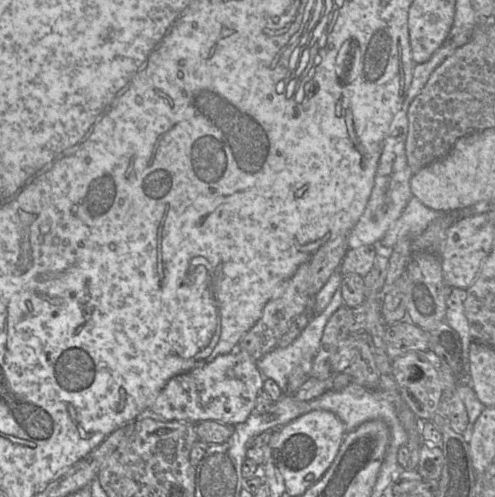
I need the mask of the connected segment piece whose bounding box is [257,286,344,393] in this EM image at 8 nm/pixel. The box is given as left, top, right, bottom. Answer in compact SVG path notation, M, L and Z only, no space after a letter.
M340 286L328 306L313 316L306 328L290 345L283 348L276 347L257 360L264 378L274 380L283 393L286 393L289 375L295 367L311 366L320 348L328 320L342 305L344 300Z

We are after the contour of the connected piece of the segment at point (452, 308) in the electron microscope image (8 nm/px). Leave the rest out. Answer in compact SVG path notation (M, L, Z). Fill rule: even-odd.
M453 288L448 298L448 306L445 321L458 334L462 343L462 358L464 362L464 375L459 379L460 386L469 385L469 352L473 341L470 334L468 319L465 316L464 302L467 298L467 290Z

